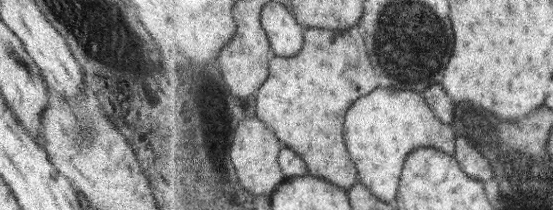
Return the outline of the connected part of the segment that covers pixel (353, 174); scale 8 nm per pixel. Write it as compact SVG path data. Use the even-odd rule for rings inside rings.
M360 26L341 30L308 27L306 41L305 48L300 55L278 56L273 59L272 77L260 89L260 95L258 95L258 111L260 111L260 117L268 125L272 125L284 141L286 141L286 127L288 127L288 144L307 159L312 174L316 176L320 173L328 180L351 189L362 182L362 173L350 151L348 141L344 139L346 115L360 97L381 87L380 75L376 67L372 65L368 39L362 35Z

